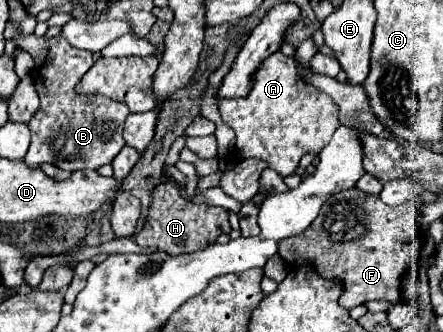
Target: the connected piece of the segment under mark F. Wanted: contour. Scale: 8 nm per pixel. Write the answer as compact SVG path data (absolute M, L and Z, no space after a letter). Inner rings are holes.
M357 187L331 195L321 207L321 215L307 227L305 233L281 239L279 255L291 265L315 265L321 275L337 277L345 283L345 291L339 303L347 309L373 301L387 299L399 301L401 275L417 257L417 203L409 201L401 207L389 207L381 203L379 195L365 193ZM375 233L385 233L385 239L375 239Z

